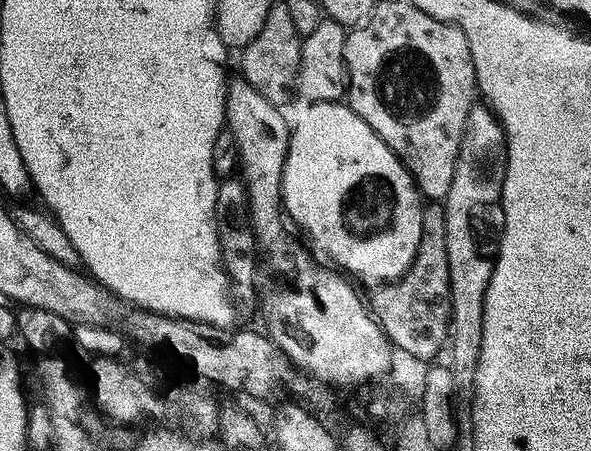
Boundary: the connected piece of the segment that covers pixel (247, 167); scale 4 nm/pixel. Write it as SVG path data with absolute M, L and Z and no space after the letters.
M243 78L228 85L227 127L234 134L236 147L240 150L242 179L248 188L248 196L252 200L252 228L256 231L259 247L268 251L274 267L280 276L288 280L292 276L292 264L298 263L302 256L298 249L288 252L288 244L280 240L284 236L286 216L282 211L282 185L284 183L284 163L288 160L288 147L292 141L290 120L283 116L281 109L271 104L254 86L250 86Z

